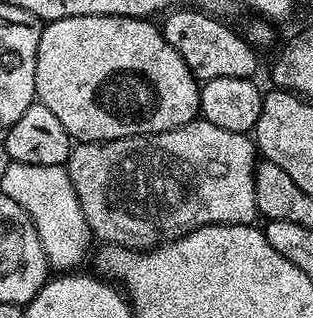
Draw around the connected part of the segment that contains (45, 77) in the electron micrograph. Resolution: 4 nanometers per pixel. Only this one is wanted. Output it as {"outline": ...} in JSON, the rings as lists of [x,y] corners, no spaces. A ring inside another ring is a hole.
{"outline":[[[73,16],[63,20],[51,20],[43,27],[40,34],[40,46],[36,50],[36,100],[48,106],[56,118],[60,118],[60,126],[68,130],[68,134],[78,142],[97,142],[99,140],[119,140],[129,136],[151,136],[164,130],[176,130],[199,115],[198,90],[200,81],[188,70],[184,58],[168,46],[161,27],[150,18],[141,16]]]}

